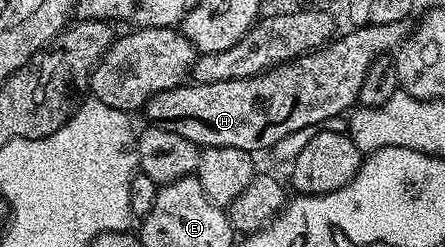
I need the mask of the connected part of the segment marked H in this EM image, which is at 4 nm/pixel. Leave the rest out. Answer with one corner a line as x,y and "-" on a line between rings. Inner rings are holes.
409,20
386,24
367,23
348,30
350,32
346,36
338,35
324,48
316,48
306,56
299,56
278,68
268,68
258,76
210,84
186,82
178,88
163,90
146,102
143,115
149,119
146,121
150,125
175,130
175,134
183,134
187,142
195,142
202,149
231,146
235,150
254,154
260,154
264,148
265,151
271,150
280,140
287,138
287,134
294,134
312,124
320,126
327,118
348,113
357,104
357,95
363,86
363,78
367,78
367,70
371,70
371,62
381,56
396,53
402,42
409,37
411,24

